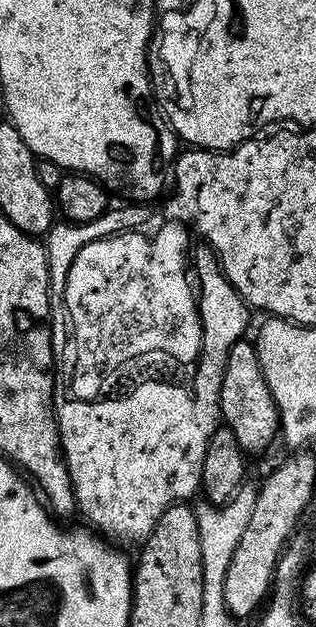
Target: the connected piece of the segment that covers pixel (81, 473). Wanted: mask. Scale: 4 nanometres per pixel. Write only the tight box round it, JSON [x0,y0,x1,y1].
[55,245,253,544]

